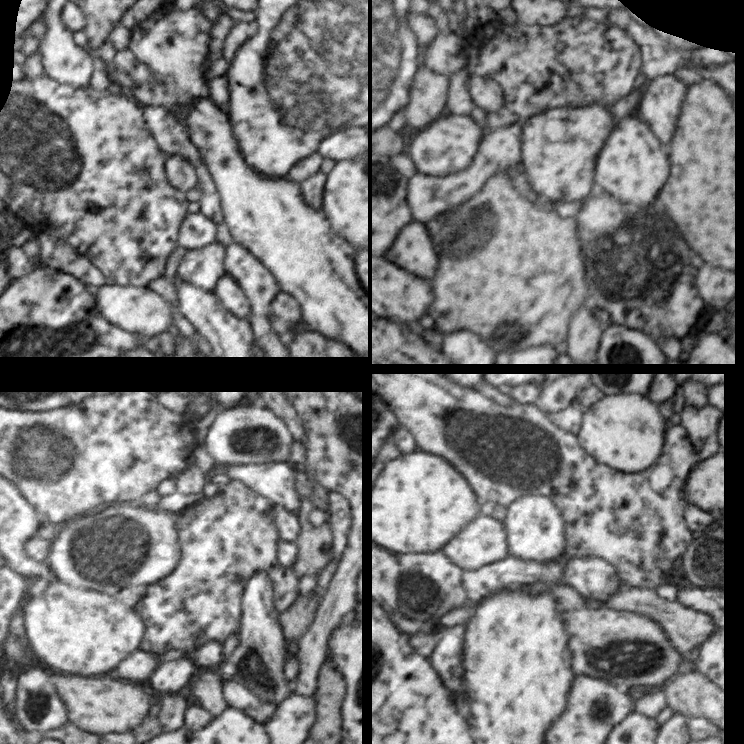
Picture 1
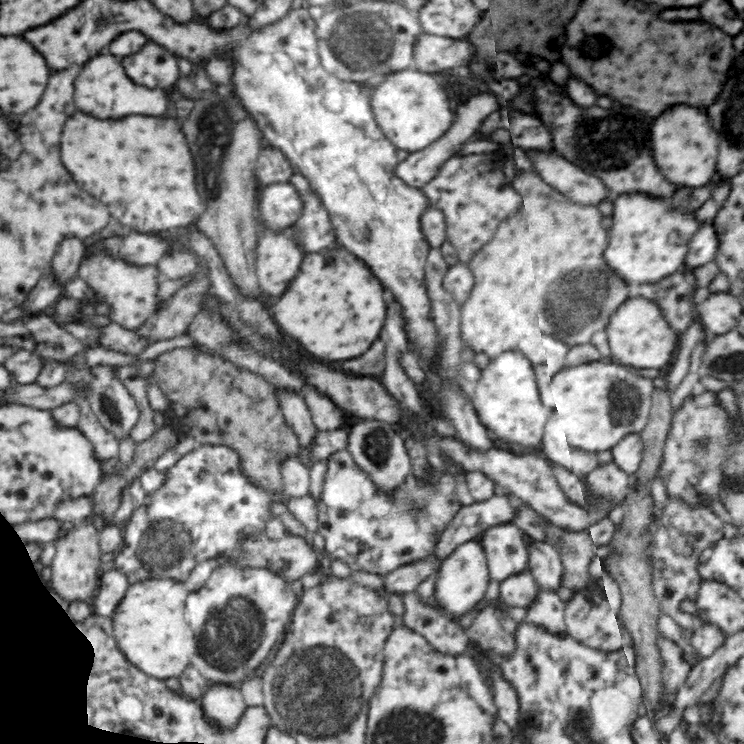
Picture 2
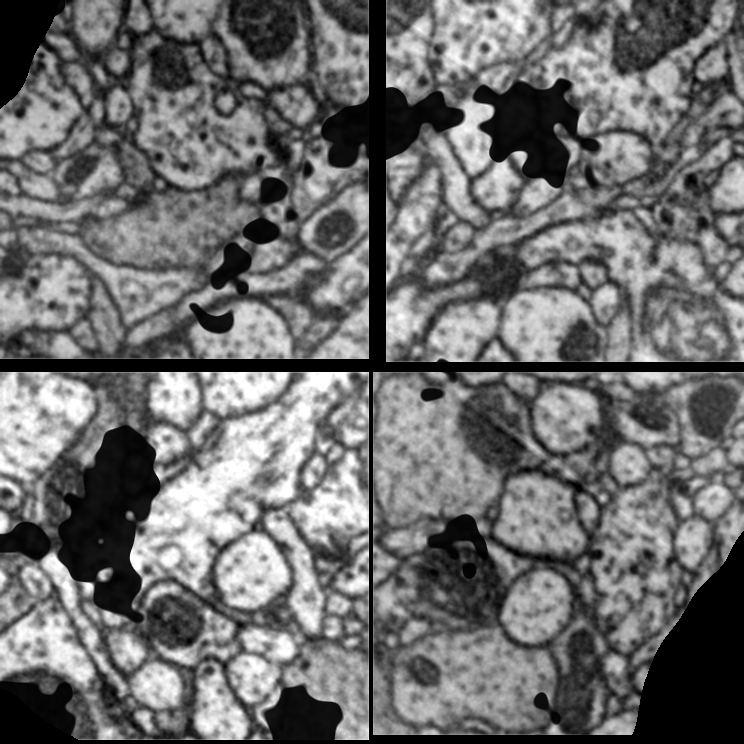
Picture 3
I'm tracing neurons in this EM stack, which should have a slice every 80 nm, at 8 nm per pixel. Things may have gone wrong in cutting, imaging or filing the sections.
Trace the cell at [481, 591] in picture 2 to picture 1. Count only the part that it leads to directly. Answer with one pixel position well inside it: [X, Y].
[140, 310]

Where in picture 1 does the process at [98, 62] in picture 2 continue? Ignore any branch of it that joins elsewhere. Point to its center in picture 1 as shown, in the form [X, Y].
[574, 743]

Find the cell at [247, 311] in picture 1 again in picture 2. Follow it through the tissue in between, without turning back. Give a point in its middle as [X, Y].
[506, 546]

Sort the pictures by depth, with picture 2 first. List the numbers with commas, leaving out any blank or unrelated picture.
2, 3, 1

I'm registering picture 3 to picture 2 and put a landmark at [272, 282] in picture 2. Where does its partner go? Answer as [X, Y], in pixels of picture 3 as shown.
[178, 353]

